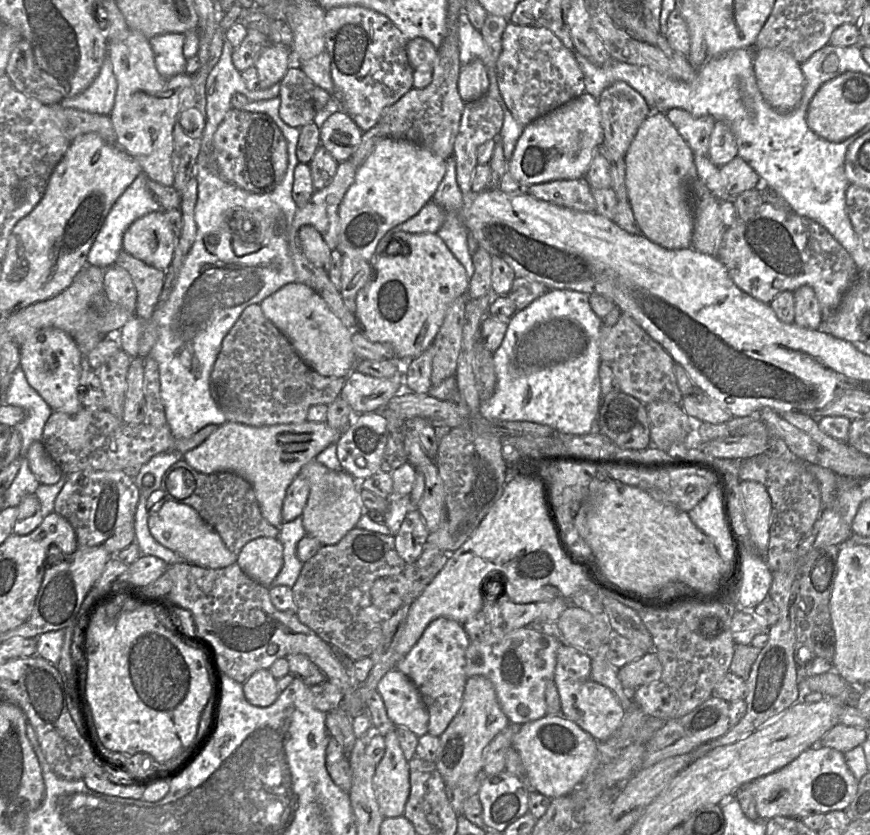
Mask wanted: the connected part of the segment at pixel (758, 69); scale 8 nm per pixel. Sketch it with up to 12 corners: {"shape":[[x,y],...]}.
{"shape":[[755,50],[754,73],[771,108],[797,107],[805,78],[791,53]]}

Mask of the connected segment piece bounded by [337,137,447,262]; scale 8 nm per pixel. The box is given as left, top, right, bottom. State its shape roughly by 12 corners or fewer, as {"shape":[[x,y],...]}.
{"shape":[[384,137],[339,207],[337,249],[372,262],[447,160]]}

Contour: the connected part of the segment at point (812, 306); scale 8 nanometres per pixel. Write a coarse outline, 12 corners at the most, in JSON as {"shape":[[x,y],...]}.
{"shape":[[815,291],[793,292],[794,323],[817,330],[823,320]]}

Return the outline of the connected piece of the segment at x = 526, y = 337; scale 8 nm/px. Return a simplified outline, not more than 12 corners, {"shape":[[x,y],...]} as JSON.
{"shape":[[552,289],[493,353],[490,422],[596,429],[602,319]]}

